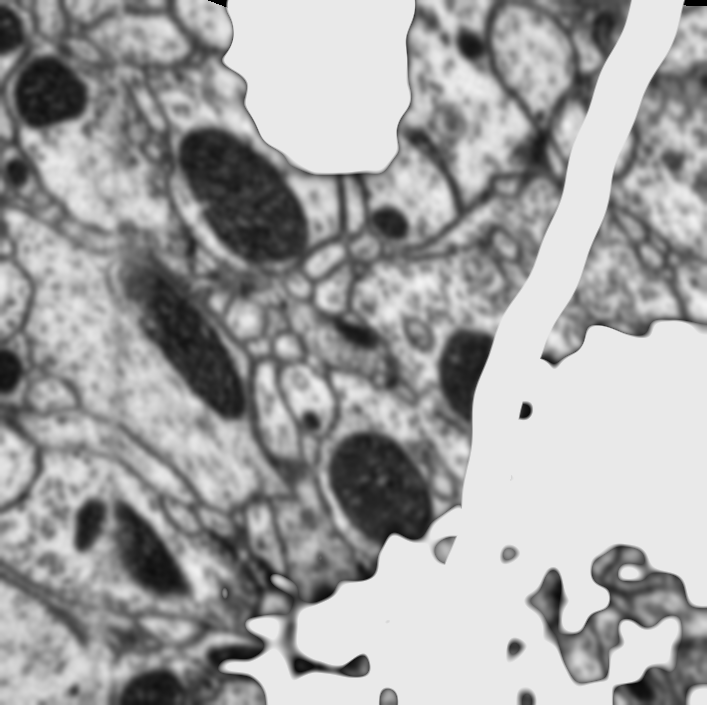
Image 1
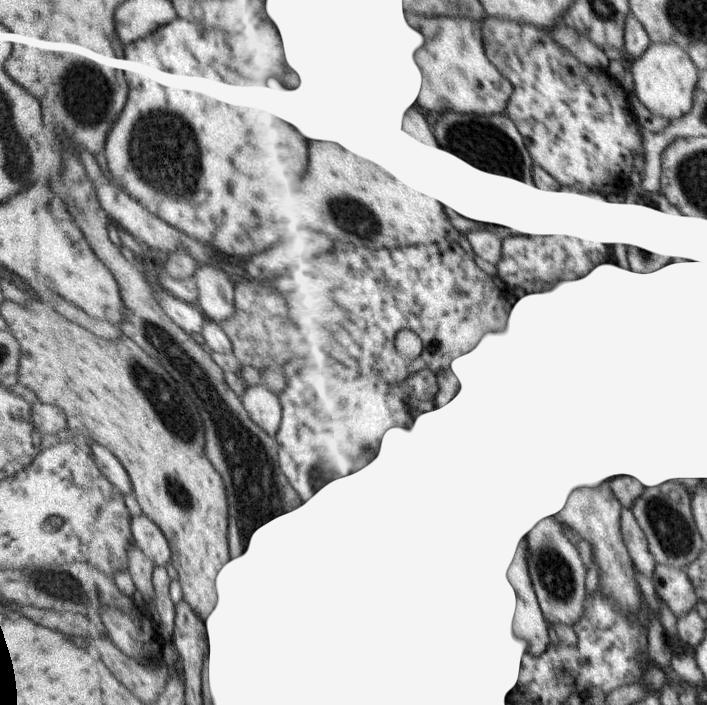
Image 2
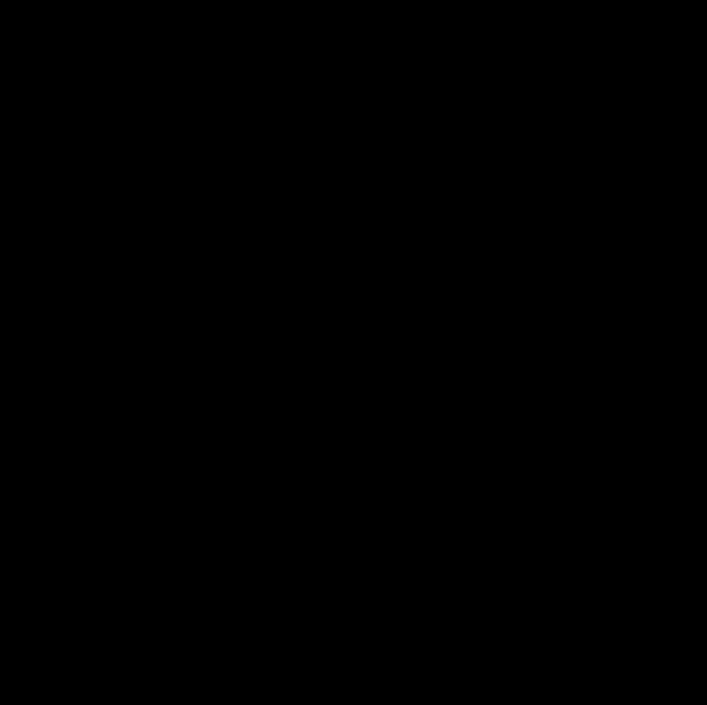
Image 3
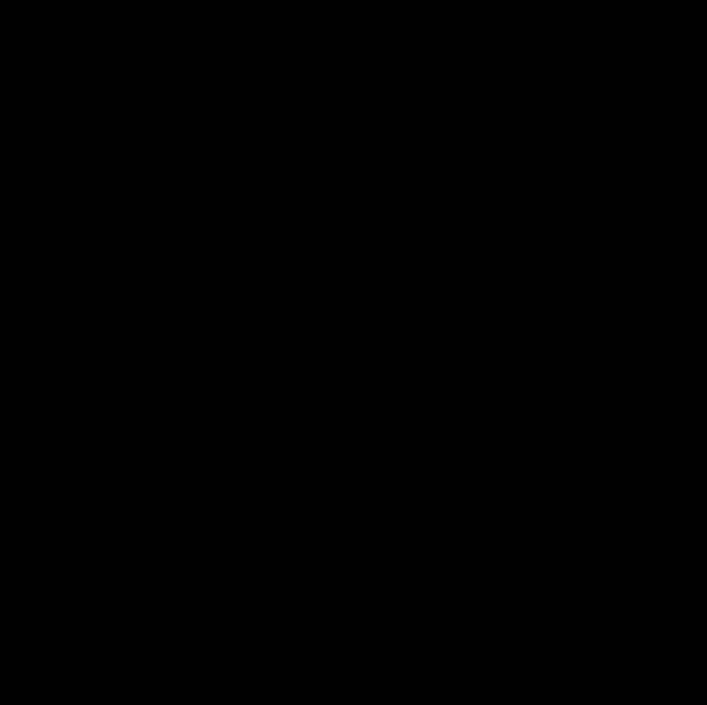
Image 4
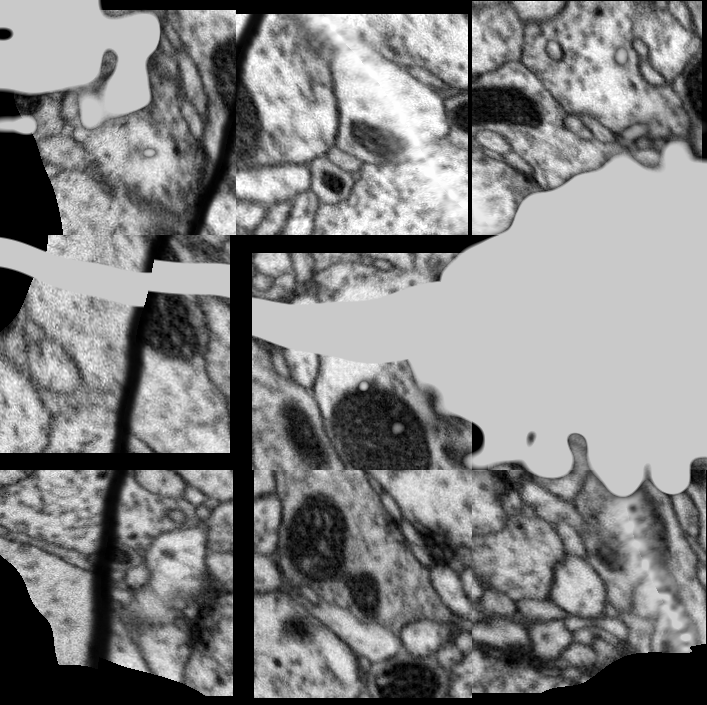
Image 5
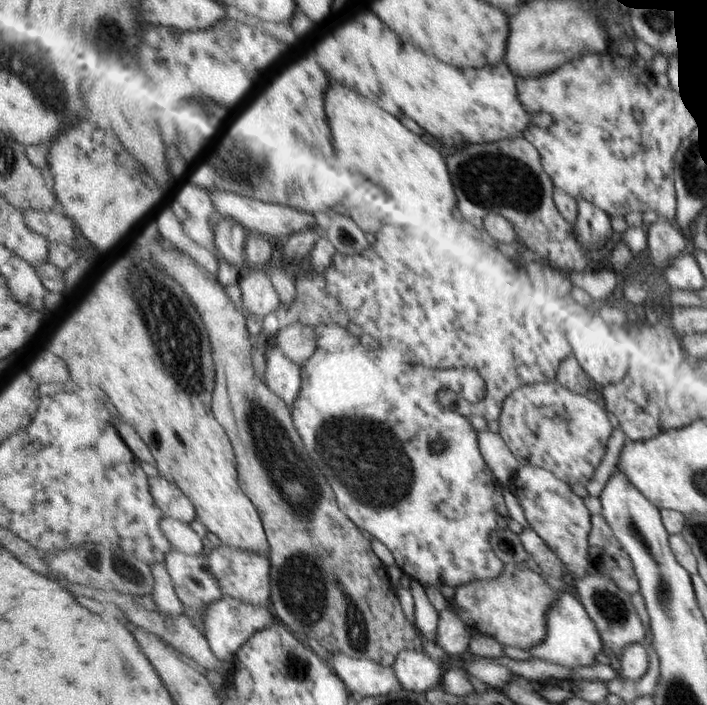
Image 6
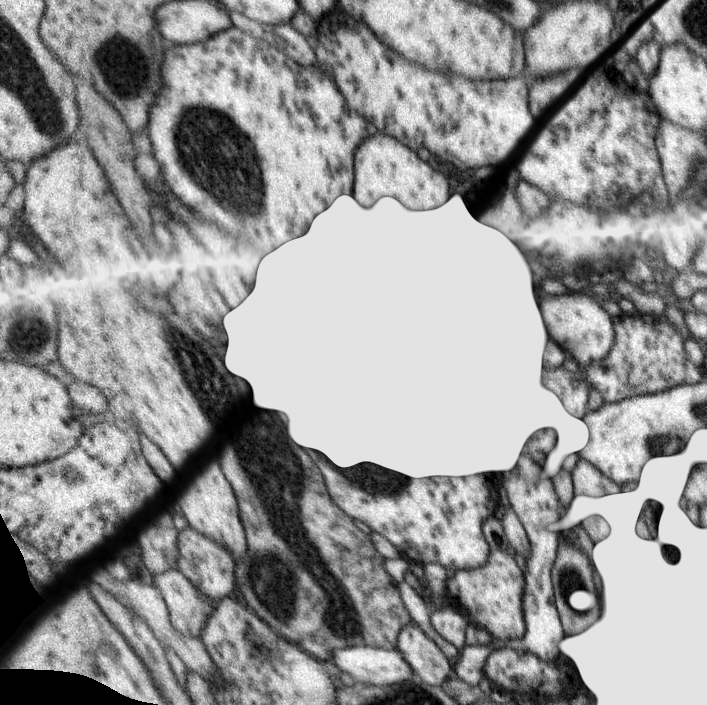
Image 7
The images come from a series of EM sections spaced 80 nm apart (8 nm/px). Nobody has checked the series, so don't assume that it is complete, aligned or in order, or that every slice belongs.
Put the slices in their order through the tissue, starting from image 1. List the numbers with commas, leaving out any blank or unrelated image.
1, 5, 6, 7, 2

